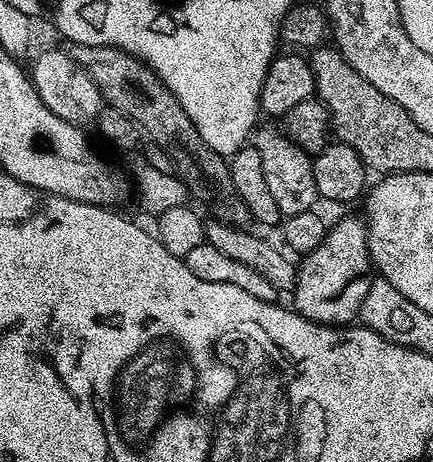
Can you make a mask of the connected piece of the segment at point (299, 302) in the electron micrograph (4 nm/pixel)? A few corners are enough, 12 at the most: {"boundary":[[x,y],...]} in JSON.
{"boundary":[[341,218],[300,259],[291,306],[324,326],[360,315],[369,232]]}

